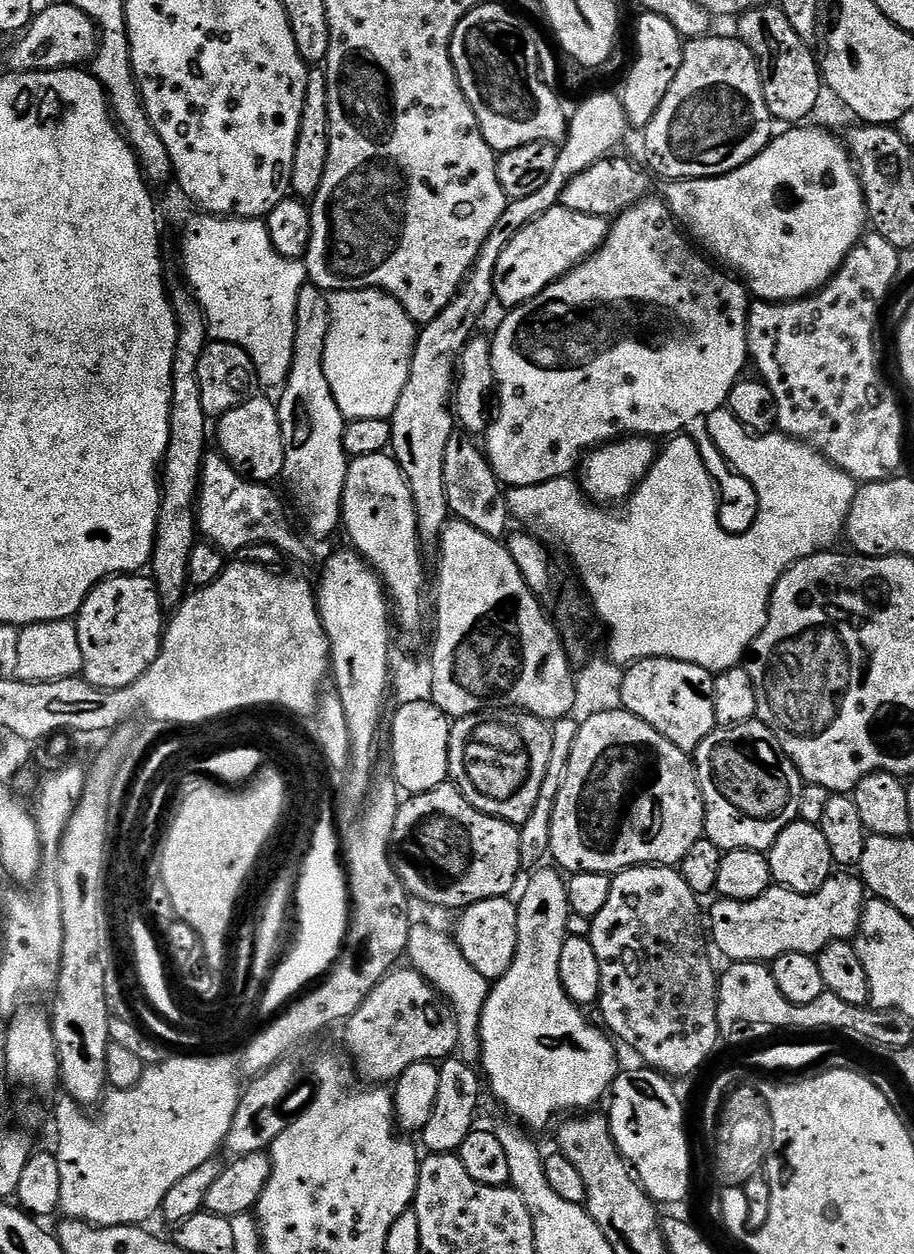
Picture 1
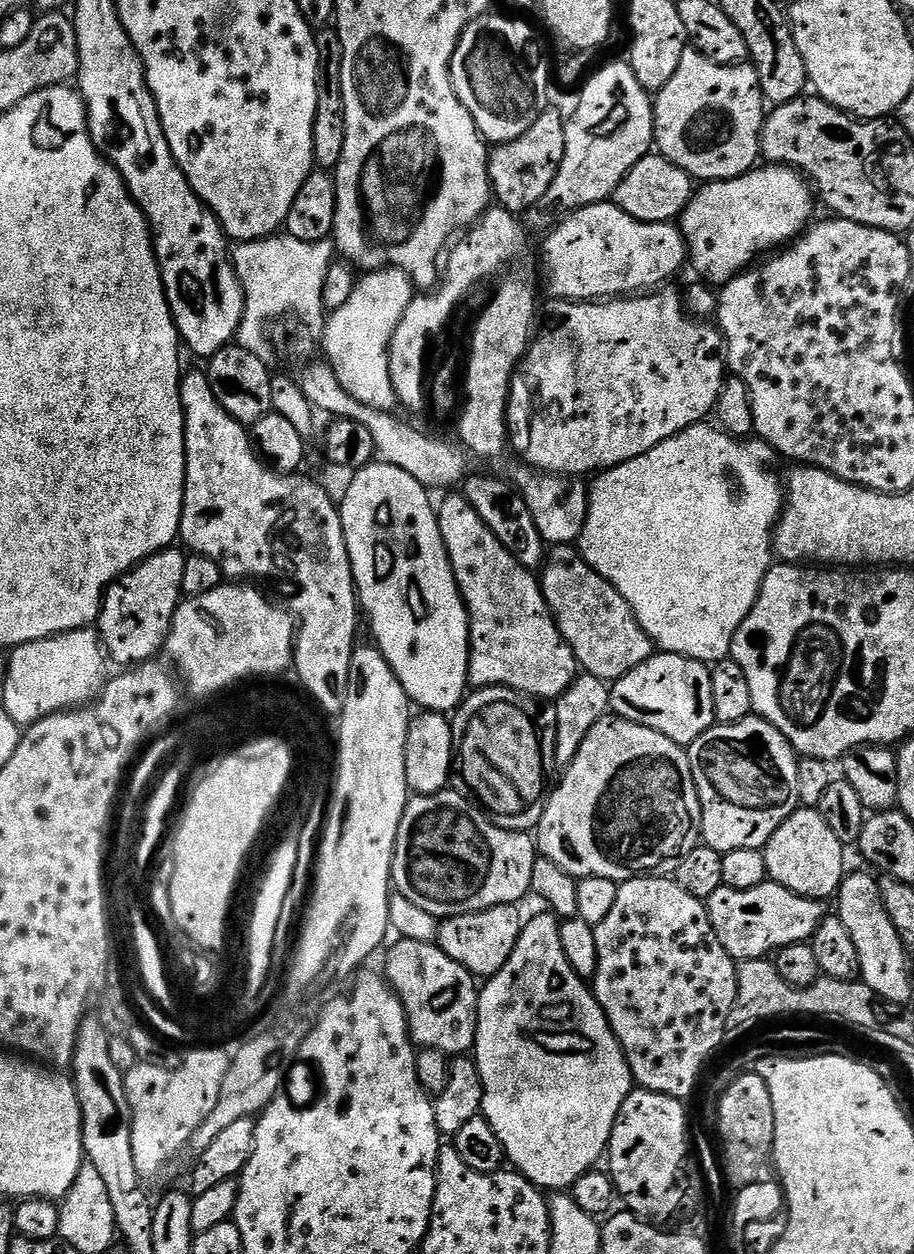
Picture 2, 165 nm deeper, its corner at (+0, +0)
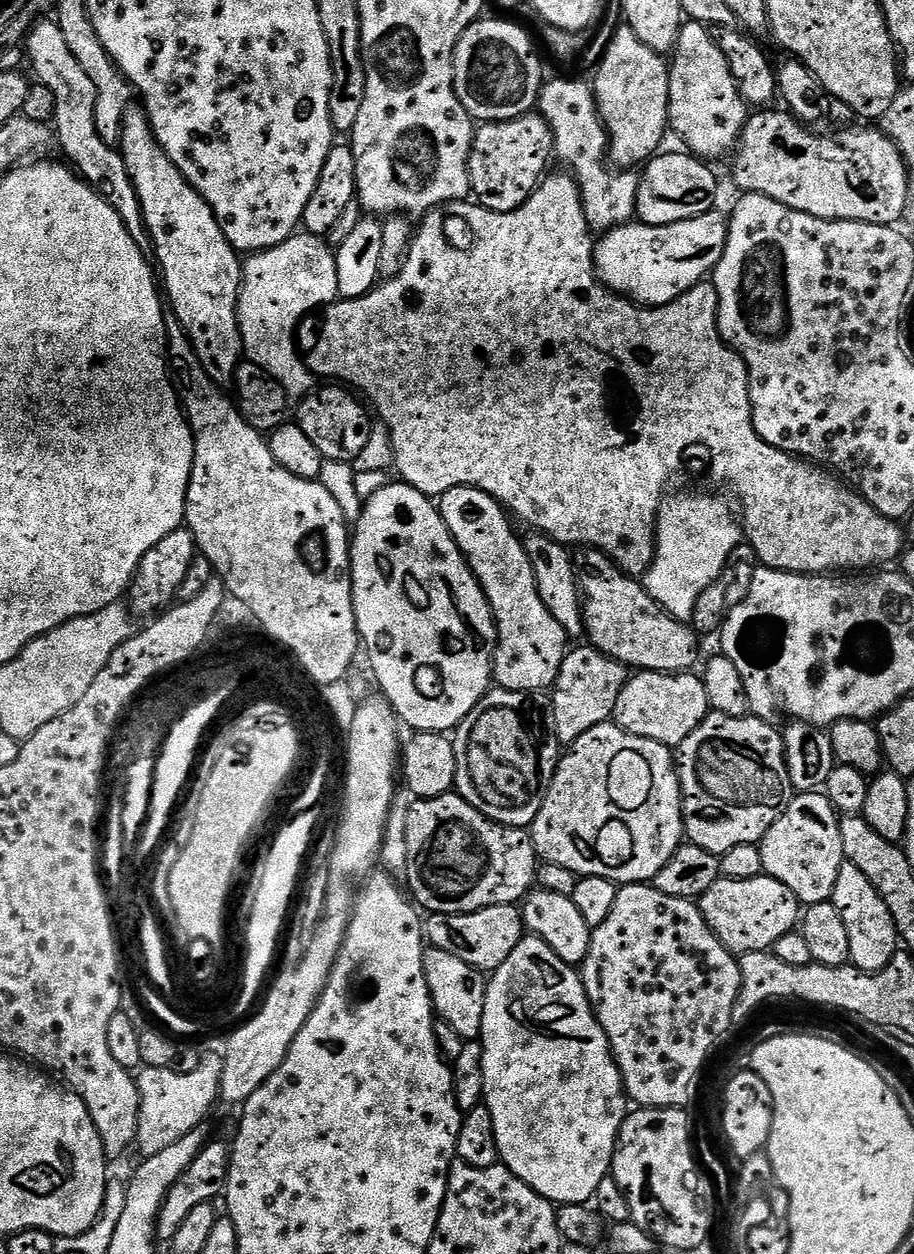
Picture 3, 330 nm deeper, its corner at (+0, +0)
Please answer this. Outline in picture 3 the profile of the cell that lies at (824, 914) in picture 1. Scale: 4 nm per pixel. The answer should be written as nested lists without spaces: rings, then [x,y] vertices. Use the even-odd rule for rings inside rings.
[[[763,874],[745,880],[722,878],[700,897],[698,907],[710,930],[733,954],[766,952],[782,938],[782,934],[793,931],[802,915],[802,905],[796,895],[782,882]]]

